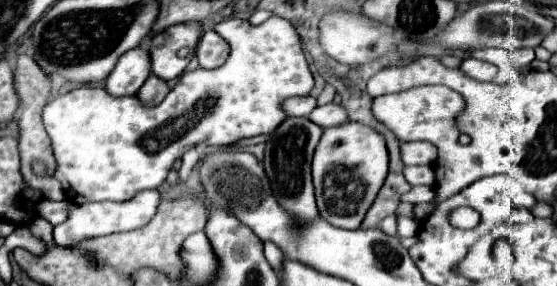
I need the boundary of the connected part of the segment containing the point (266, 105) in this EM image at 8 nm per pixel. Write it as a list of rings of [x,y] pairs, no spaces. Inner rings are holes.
[[[272,16],[264,24],[252,26],[246,20],[228,18],[216,26],[216,32],[230,44],[226,64],[216,70],[184,72],[158,106],[144,106],[138,96],[112,96],[104,88],[94,86],[82,86],[64,96],[59,96],[60,90],[52,90],[44,108],[44,126],[52,140],[58,162],[56,178],[68,194],[66,200],[72,204],[126,202],[140,190],[156,190],[164,184],[172,164],[184,152],[198,146],[230,146],[244,138],[272,134],[288,118],[282,102],[292,96],[308,96],[314,88],[300,36],[288,20]]]

